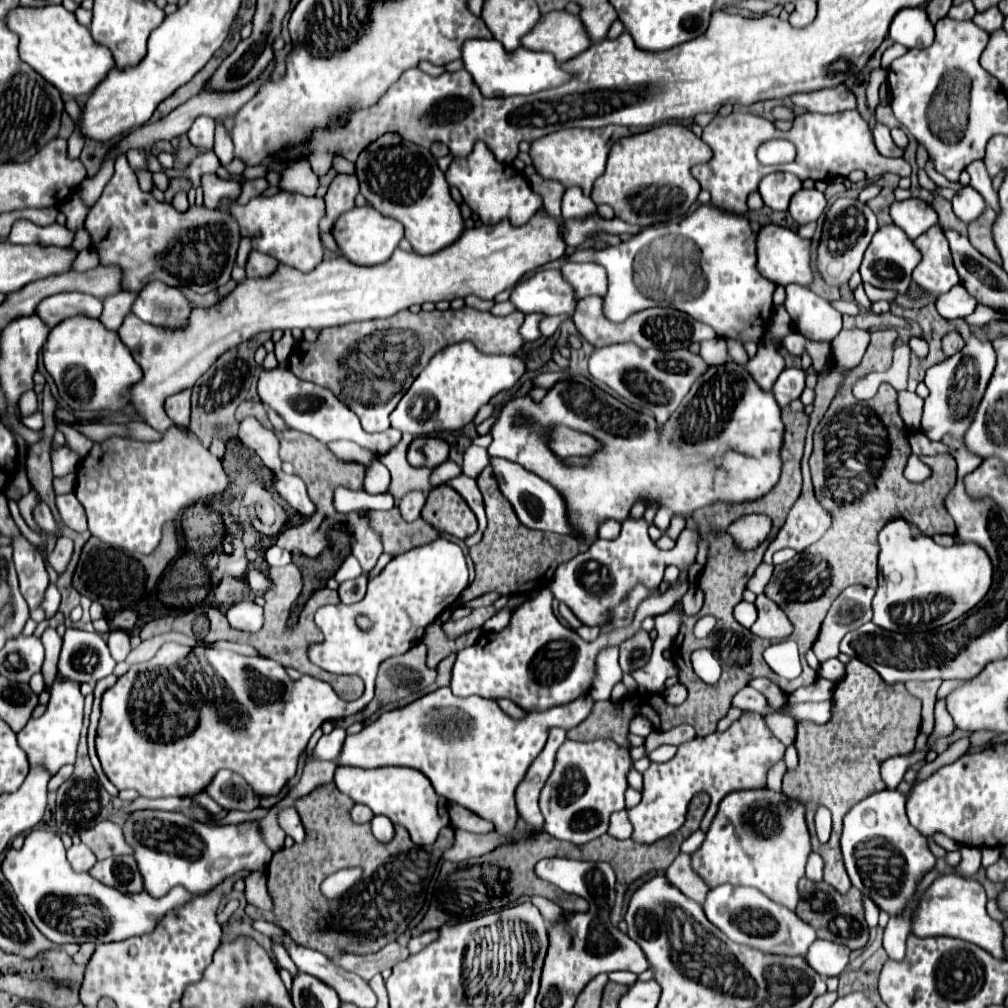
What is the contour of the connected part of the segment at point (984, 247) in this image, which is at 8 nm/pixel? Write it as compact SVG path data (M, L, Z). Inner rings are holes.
M987 209L983 213L983 217L979 217L979 221L975 221L975 225L969 225L969 241L971 245L985 255L987 259L991 259L993 263L1001 265L1001 255L997 251L997 245L993 241L993 223L995 223L995 211Z

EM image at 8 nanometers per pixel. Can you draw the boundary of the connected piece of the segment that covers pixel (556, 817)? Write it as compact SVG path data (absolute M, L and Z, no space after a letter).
M599 739L591 743L565 741L557 753L555 769L549 781L557 781L557 791L541 799L541 813L545 817L543 829L561 841L575 845L585 845L607 833L609 817L615 811L625 807L625 789L627 789L627 771L631 769L629 749L615 745L611 739Z

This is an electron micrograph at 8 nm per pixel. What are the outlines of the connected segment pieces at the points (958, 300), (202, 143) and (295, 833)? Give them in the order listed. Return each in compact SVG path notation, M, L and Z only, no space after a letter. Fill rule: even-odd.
M955 285L955 289L939 295L935 307L943 319L963 319L975 311L977 301L963 285Z
M201 115L195 119L195 123L191 125L187 137L193 145L199 145L199 147L207 147L211 149L213 147L213 133L215 133L215 121L207 115Z
M285 809L279 813L279 825L283 827L283 831L293 837L297 843L305 843L305 827L297 815L295 809Z

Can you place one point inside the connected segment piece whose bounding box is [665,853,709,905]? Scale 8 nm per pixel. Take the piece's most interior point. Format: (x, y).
(680, 874)

